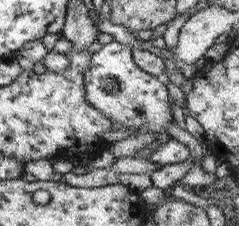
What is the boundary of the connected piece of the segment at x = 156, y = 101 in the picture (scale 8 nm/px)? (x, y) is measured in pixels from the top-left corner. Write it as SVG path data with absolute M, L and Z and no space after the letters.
M113 41L102 45L101 50L92 54L90 71L85 73L84 77L84 87L86 87L84 92L86 101L92 103L100 113L110 117L116 130L139 127L141 129L139 132L143 133L166 132L170 135L170 140L178 140L190 149L194 164L178 184L204 187L219 179L215 173L205 171L202 166L207 153L205 144L198 142L190 132L178 128L174 121L169 106L171 98L167 86L156 77L144 73L144 70L134 63L130 45Z

